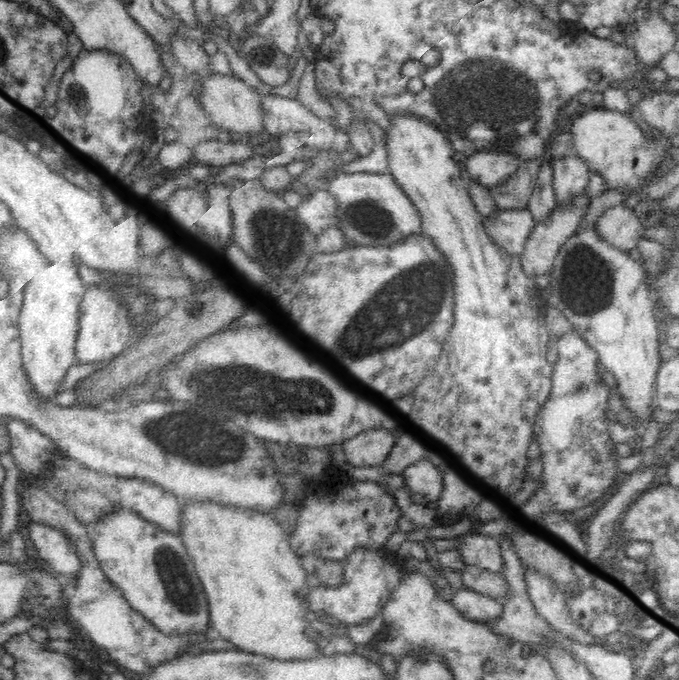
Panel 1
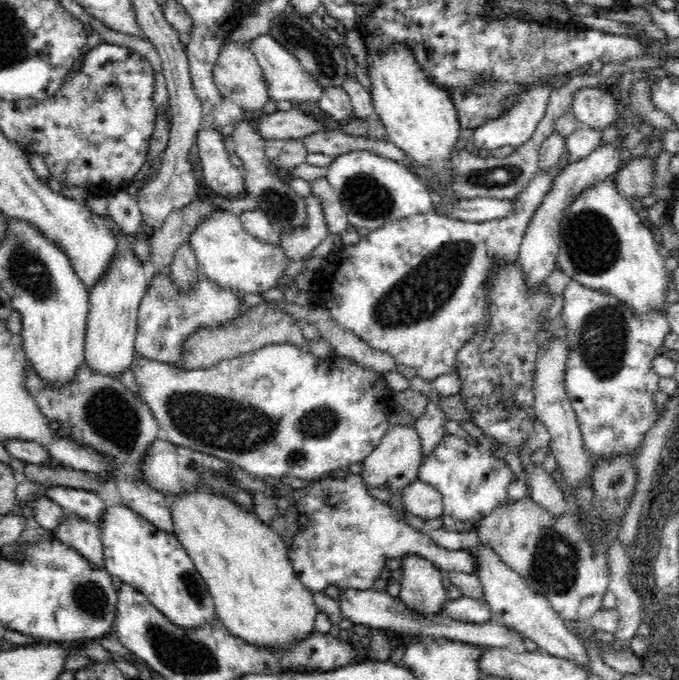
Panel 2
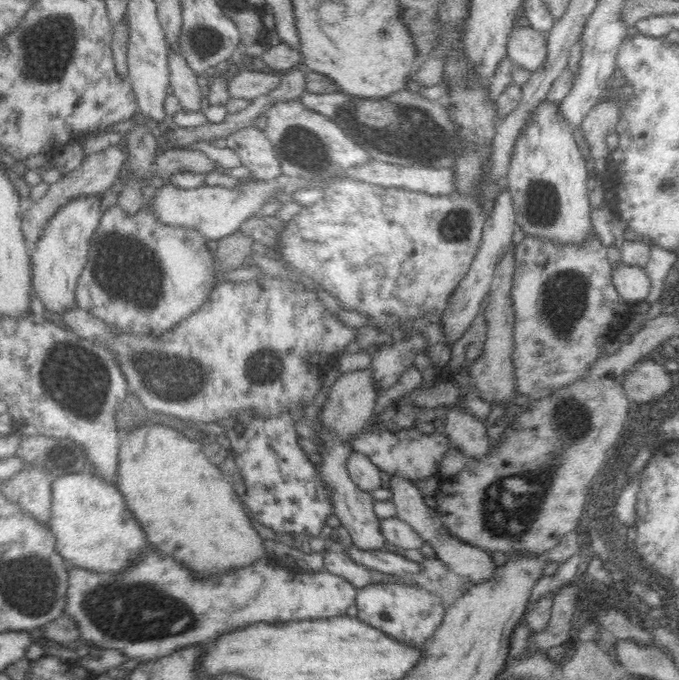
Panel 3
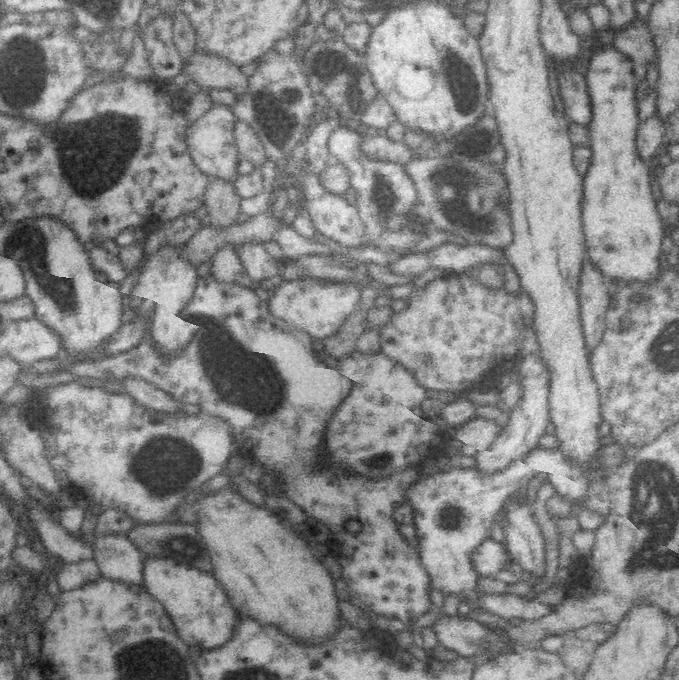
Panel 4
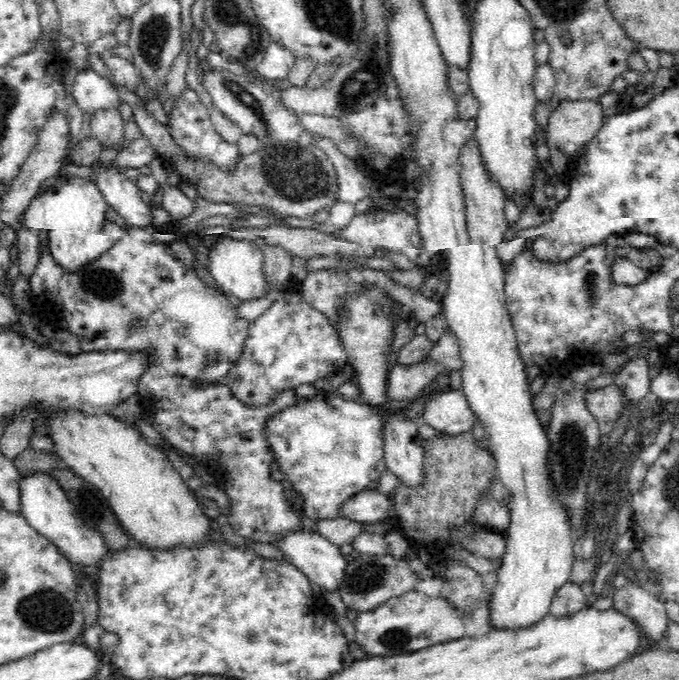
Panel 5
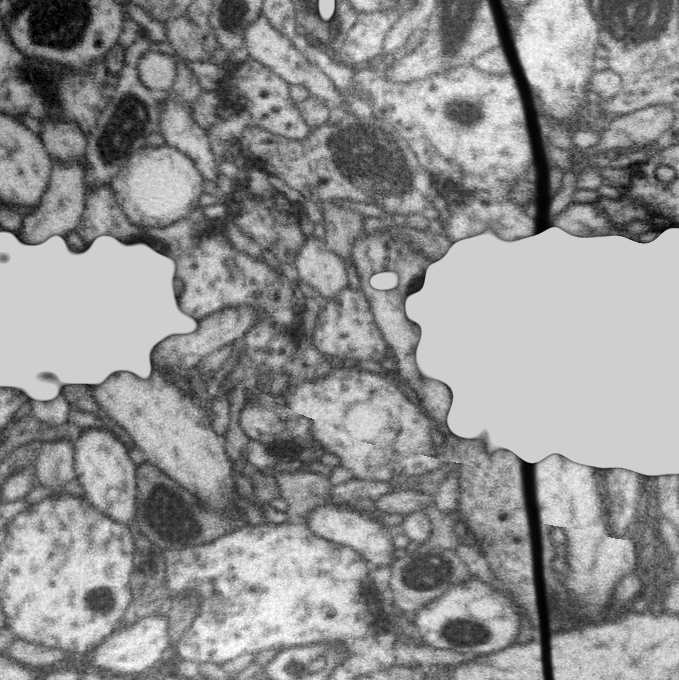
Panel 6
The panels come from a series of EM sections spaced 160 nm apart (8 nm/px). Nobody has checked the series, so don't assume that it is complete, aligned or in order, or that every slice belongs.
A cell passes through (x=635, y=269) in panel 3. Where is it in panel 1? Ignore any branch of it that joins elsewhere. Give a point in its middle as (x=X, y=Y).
(x=673, y=383)

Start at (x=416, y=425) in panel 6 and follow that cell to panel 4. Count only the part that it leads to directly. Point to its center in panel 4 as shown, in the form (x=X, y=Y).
(x=453, y=512)

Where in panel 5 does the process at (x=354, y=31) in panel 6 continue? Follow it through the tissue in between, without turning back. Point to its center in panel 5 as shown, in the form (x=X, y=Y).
(x=277, y=62)

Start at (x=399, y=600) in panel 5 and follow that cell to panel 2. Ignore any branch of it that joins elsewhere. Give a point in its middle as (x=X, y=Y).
(x=449, y=671)

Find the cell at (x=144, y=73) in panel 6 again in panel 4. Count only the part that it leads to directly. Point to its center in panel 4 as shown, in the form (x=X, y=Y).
(x=211, y=141)

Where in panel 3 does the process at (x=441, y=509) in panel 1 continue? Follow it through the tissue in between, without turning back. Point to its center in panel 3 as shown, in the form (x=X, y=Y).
(x=410, y=453)

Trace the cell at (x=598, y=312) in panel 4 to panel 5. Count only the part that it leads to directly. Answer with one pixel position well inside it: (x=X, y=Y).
(x=486, y=217)

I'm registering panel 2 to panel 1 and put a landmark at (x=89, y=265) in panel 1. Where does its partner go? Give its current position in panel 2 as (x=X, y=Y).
(x=88, y=303)

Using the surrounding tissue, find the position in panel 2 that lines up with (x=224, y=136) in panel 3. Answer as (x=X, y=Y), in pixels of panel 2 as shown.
(x=285, y=173)

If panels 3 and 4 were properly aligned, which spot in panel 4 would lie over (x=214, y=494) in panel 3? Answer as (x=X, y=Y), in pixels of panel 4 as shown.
(x=322, y=593)

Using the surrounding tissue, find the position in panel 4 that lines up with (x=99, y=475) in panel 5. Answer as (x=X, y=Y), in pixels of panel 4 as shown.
(x=209, y=530)

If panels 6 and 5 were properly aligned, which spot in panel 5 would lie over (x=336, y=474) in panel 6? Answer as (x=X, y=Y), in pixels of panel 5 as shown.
(x=269, y=479)

